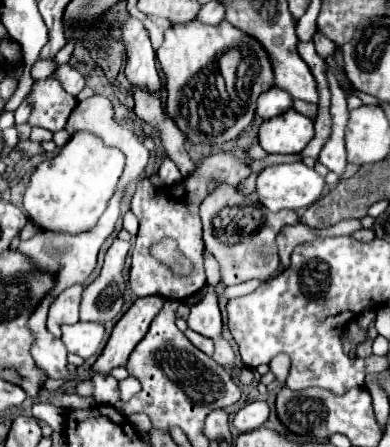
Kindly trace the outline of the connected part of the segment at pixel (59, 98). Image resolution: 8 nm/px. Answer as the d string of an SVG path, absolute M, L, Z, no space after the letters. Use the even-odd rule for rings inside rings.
M54 76L36 80L26 102L30 106L30 118L26 124L40 126L50 132L64 130L68 116L76 106L76 98L70 96Z

